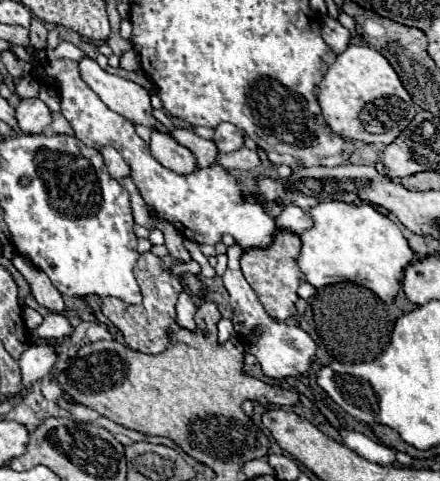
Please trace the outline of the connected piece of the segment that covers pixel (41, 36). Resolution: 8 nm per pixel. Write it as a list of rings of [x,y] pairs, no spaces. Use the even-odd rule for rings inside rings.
[[[33,18],[31,22],[31,46],[41,50],[47,46],[47,28],[43,26],[43,22],[39,18]]]

